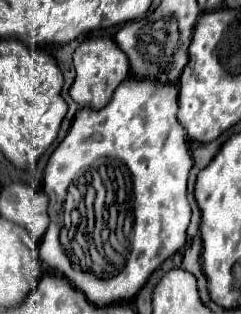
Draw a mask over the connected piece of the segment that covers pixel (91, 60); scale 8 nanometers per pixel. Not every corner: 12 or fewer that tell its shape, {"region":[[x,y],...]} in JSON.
{"region":[[111,38],[83,42],[73,54],[71,96],[103,108],[131,74]]}

